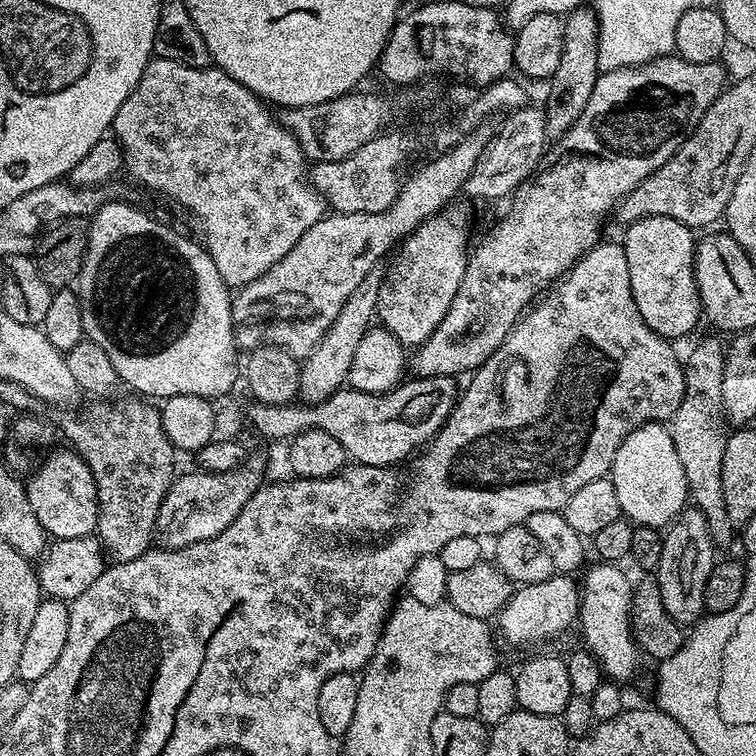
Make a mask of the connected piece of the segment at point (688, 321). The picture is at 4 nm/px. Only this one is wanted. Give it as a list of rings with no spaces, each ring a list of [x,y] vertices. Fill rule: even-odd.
[[[644,216],[641,220],[634,221],[623,229],[624,253],[626,266],[630,270],[630,290],[634,294],[634,302],[650,330],[654,330],[665,340],[671,342],[681,336],[692,336],[695,333],[696,323],[701,323],[702,309],[700,295],[694,274],[696,261],[697,237],[693,229],[674,218],[660,216]]]

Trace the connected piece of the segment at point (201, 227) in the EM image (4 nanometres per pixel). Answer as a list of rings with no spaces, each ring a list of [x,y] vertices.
[[[153,58],[149,60],[142,78],[138,78],[138,86],[134,86],[130,98],[126,98],[126,102],[122,102],[111,126],[114,139],[123,153],[122,164],[126,172],[128,168],[129,174],[138,183],[145,184],[152,192],[161,192],[166,199],[173,200],[176,204],[181,204],[196,219],[196,228],[200,231],[199,239],[202,241],[203,247],[208,249],[214,266],[218,266],[218,274],[222,274],[222,278],[232,290],[239,290],[266,274],[280,259],[286,257],[286,254],[302,238],[302,234],[309,230],[310,226],[314,226],[326,215],[324,199],[316,193],[315,188],[306,179],[306,157],[304,151],[300,149],[300,143],[296,141],[294,134],[288,131],[277,117],[276,121],[268,111],[270,108],[265,101],[261,100],[259,96],[255,96],[250,90],[246,90],[246,86],[242,86],[242,82],[234,82],[234,78],[230,78],[230,74],[226,74],[221,68],[215,66],[191,68],[182,62]]]

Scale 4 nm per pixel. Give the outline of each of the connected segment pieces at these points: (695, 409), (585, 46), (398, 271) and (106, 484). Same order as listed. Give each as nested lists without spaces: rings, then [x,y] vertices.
[[[719,335],[708,336],[703,341],[702,339],[697,343],[694,354],[690,354],[690,358],[686,362],[684,369],[684,393],[682,394],[682,402],[678,406],[678,410],[672,416],[670,421],[670,431],[672,434],[672,441],[674,442],[674,450],[678,450],[678,462],[682,462],[682,470],[686,474],[686,486],[688,487],[688,499],[695,507],[702,510],[702,514],[706,518],[706,526],[710,530],[712,540],[718,546],[724,546],[731,540],[734,540],[734,529],[730,522],[730,514],[726,514],[726,498],[722,498],[722,454],[724,453],[724,441],[726,439],[726,417],[724,415],[724,403],[722,402],[722,374],[724,373],[724,354],[726,351],[725,341],[720,341]]]
[[[588,6],[567,13],[564,20],[563,52],[558,69],[548,82],[548,100],[544,102],[549,139],[558,140],[578,119],[600,75],[598,62],[599,24],[595,11]]]
[[[456,208],[449,220],[440,219],[424,221],[399,245],[400,253],[396,261],[393,259],[389,263],[378,295],[376,310],[379,323],[405,346],[424,346],[434,334],[435,328],[450,310],[467,268],[470,244],[468,246],[468,236],[463,228],[468,220],[467,214]]]
[[[144,398],[120,400],[117,404],[104,404],[92,412],[92,424],[72,424],[68,432],[72,435],[71,447],[82,457],[96,483],[96,530],[109,561],[121,564],[138,558],[149,551],[156,531],[158,510],[177,475],[176,460],[172,443],[162,430],[160,409]]]

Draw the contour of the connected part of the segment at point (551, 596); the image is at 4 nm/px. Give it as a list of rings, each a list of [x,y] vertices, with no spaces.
[[[557,574],[544,582],[521,585],[498,614],[496,623],[503,638],[510,644],[522,646],[552,638],[577,621],[580,608],[579,583],[571,575]]]

